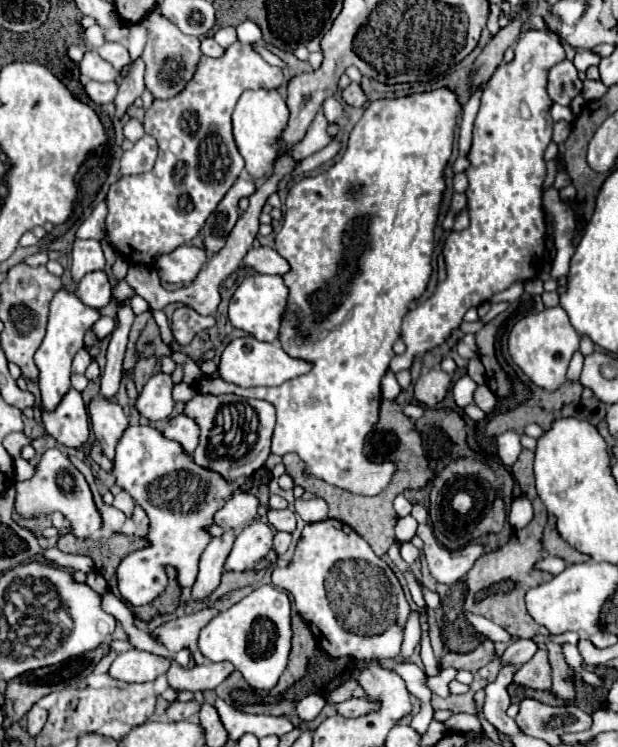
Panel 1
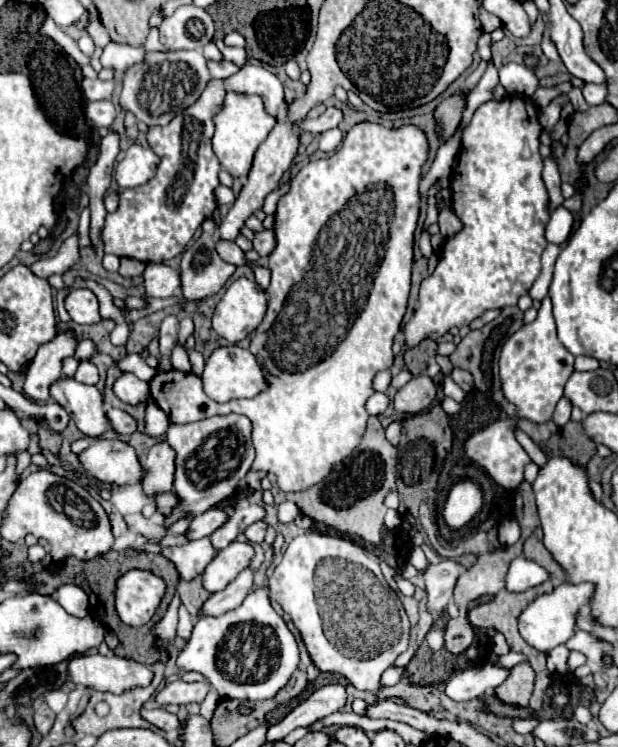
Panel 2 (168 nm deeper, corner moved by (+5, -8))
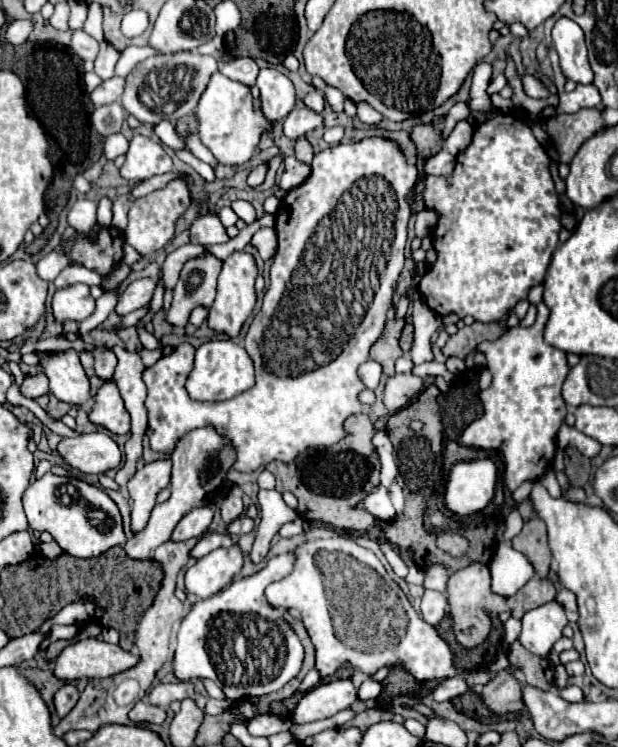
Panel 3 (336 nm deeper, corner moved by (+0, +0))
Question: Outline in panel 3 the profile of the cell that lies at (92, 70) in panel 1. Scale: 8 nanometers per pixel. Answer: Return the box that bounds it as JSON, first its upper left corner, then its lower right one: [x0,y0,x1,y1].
[89,76,125,106]

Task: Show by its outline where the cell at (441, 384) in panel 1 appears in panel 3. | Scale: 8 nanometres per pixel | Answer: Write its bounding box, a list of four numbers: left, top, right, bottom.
[383,374,425,414]

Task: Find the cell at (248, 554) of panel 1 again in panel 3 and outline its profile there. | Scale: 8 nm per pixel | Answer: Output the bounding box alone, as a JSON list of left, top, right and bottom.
[185,544,243,598]

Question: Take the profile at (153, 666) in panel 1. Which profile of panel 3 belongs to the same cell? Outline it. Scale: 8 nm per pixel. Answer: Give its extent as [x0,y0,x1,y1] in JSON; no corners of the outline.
[55,638,137,680]

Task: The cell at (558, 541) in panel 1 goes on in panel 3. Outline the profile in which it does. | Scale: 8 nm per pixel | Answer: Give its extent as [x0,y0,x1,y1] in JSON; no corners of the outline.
[513,518,551,578]

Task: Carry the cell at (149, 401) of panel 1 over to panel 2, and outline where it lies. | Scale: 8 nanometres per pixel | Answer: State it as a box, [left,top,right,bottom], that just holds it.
[106,408,136,434]

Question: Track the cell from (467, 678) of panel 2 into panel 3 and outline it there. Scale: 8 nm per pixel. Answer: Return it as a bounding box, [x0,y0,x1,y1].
[433,678,469,702]

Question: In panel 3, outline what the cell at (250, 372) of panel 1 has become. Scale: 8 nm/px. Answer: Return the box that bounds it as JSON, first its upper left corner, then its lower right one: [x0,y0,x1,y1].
[187,340,255,402]

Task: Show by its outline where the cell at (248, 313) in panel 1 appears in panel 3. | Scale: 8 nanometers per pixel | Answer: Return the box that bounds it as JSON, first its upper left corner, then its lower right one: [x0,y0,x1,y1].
[209,252,257,338]

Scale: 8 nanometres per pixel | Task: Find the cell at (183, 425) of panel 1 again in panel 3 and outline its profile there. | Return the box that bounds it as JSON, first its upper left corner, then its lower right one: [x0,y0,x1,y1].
[129,460,171,532]

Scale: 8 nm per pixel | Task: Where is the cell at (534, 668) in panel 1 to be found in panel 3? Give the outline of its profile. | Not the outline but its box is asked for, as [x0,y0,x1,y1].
[481,666,525,714]

